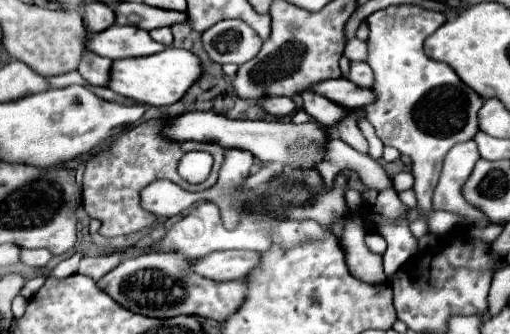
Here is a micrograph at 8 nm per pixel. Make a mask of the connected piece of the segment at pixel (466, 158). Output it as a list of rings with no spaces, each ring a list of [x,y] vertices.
[[[475,141],[459,143],[447,153],[447,157],[443,161],[443,171],[441,171],[439,183],[435,187],[433,207],[459,213],[463,217],[479,221],[479,223],[475,223],[477,227],[485,227],[487,219],[483,217],[483,213],[473,209],[461,195],[461,187],[467,181],[467,177],[471,175],[477,159],[479,159],[479,151],[477,151]]]

